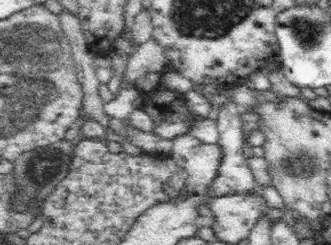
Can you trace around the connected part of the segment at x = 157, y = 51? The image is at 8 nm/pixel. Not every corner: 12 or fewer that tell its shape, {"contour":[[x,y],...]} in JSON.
{"contour":[[155,38],[140,44],[129,57],[127,79],[164,73],[169,59]]}

